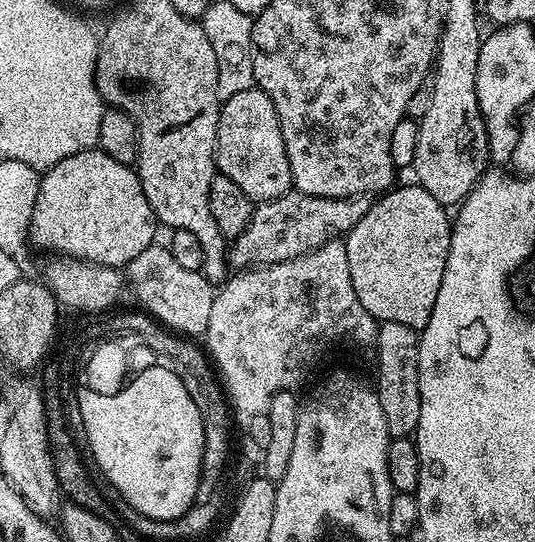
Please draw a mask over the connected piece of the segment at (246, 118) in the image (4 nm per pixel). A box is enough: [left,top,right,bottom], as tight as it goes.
[215,87,291,203]

